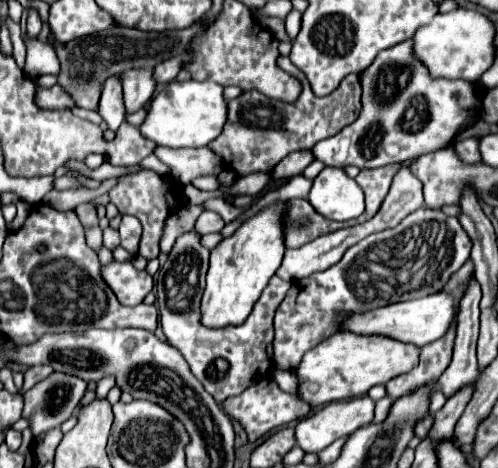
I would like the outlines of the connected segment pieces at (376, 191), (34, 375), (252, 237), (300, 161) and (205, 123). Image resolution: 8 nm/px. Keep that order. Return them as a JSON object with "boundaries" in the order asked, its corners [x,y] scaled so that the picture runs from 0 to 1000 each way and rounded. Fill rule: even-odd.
{"boundaries":[[[[779,350],[767,359],[751,359],[751,363],[723,363],[723,372],[715,376],[715,389],[735,415],[735,449],[719,466],[719,474],[743,470],[759,453],[767,427],[775,423],[779,406],[783,406],[787,376],[799,368],[799,359],[803,359],[803,350]]],[[[64,782],[64,786],[56,786],[48,795],[48,825],[44,825],[40,842],[48,842],[56,829],[64,829],[72,816],[88,812],[100,799],[104,799],[104,786],[96,786],[96,782]]],[[[578,427],[550,432],[494,466],[466,504],[438,517],[422,538],[422,568],[414,585],[414,620],[406,632],[406,692],[418,701],[450,701],[458,692],[486,692],[506,667],[510,645],[534,615],[538,598],[558,577],[574,538],[570,521],[570,462]]],[[[606,321],[606,325],[586,325],[578,329],[570,342],[562,342],[562,350],[554,350],[554,359],[546,363],[546,376],[598,376],[610,368],[610,359],[627,346],[627,325],[622,321]]],[[[373,171],[373,175],[341,175],[333,179],[313,205],[301,214],[297,244],[289,261],[281,265],[285,291],[297,299],[313,303],[317,312],[337,312],[337,316],[402,316],[426,303],[442,282],[454,261],[454,214],[446,209],[446,184],[430,175],[394,175],[394,171]]]]}

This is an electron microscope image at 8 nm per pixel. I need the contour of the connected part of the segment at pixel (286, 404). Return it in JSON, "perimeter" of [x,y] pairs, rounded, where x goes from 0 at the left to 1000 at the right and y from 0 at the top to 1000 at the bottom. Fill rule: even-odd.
{"perimeter":[[[522,812],[522,816],[506,821],[506,829],[490,833],[482,846],[458,850],[446,868],[470,897],[482,902],[482,910],[494,919],[502,944],[518,940],[522,932],[530,932],[534,923],[542,923],[558,910],[574,910],[590,897],[606,897],[622,880],[622,868],[610,855],[602,855],[578,838],[566,838],[554,825],[554,816],[546,816],[546,812]]]}

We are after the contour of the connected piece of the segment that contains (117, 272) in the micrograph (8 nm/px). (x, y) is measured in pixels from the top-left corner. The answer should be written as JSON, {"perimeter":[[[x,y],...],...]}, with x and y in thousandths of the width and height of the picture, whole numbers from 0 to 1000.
{"perimeter":[[[225,556],[221,564],[201,573],[209,603],[225,615],[225,624],[249,654],[277,654],[309,611],[305,590],[297,581],[273,577],[261,556],[253,560]]]}

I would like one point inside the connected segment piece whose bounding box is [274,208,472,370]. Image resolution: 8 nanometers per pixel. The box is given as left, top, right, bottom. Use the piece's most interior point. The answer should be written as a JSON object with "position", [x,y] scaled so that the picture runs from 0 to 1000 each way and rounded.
{"position":[843,543]}

